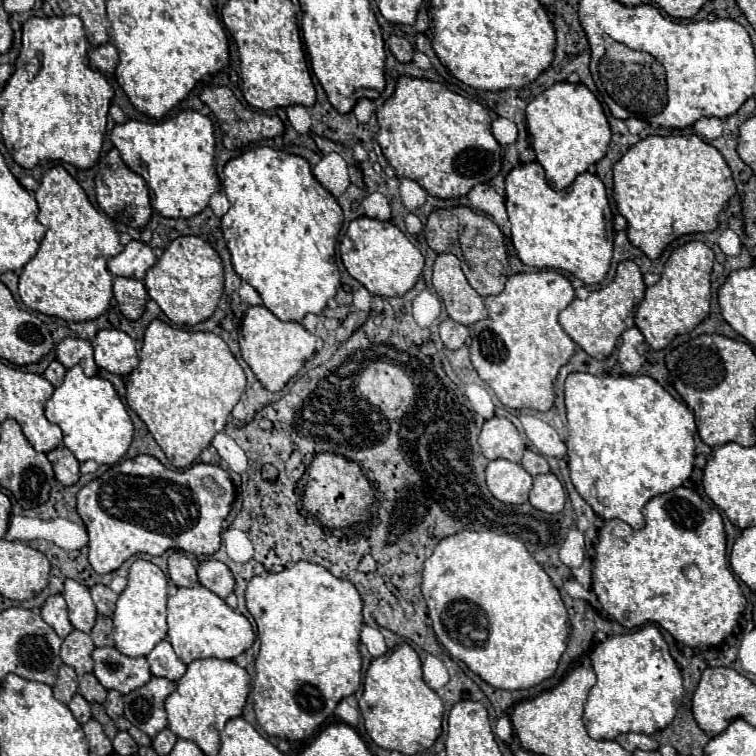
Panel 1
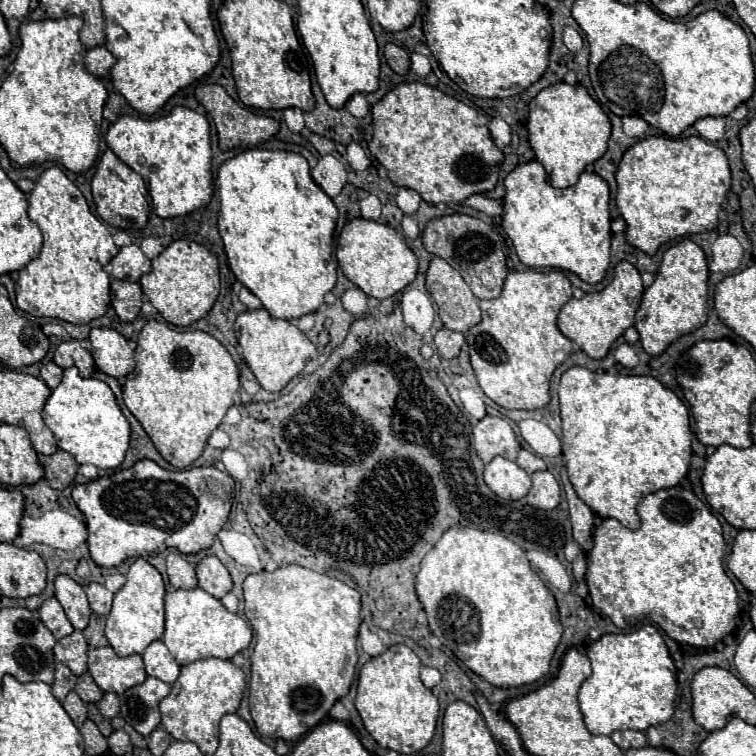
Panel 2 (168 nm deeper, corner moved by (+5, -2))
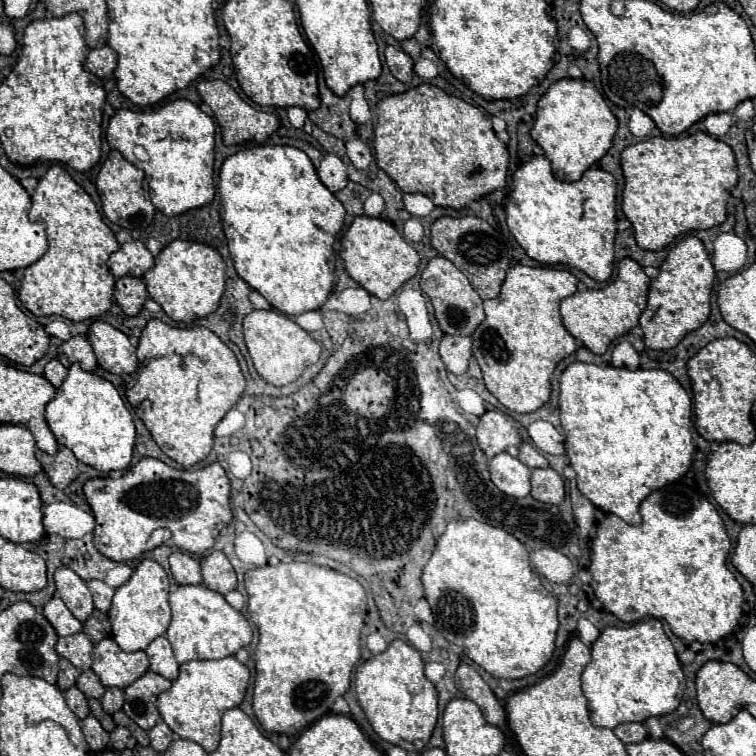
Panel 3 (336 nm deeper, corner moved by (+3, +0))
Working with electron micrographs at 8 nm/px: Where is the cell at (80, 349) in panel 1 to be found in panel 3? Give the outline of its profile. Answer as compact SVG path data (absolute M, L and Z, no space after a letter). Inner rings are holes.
M73 336L67 342L59 346L59 362L63 362L65 368L69 368L73 362L79 362L83 370L93 372L97 368L95 352L85 336Z

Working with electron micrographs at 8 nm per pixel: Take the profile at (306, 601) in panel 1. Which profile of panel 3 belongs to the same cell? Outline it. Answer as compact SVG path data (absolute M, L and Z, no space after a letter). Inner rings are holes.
M279 562L277 566L253 568L245 574L245 588L249 594L249 616L259 628L259 644L253 654L256 668L253 712L265 732L299 736L349 690L351 672L361 658L359 634L367 610L367 594L357 580L307 562Z

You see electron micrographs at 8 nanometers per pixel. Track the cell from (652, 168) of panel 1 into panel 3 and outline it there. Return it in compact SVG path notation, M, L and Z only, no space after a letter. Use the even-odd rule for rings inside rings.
M705 134L655 136L621 152L621 170L625 176L623 212L633 224L639 248L660 251L679 234L691 230L709 230L727 218L727 200L737 184L737 166L733 150Z

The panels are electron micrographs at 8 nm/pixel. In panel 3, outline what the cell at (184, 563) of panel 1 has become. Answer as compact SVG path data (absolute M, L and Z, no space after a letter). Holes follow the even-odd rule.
M173 552L169 556L171 574L177 584L203 584L199 560L185 552Z

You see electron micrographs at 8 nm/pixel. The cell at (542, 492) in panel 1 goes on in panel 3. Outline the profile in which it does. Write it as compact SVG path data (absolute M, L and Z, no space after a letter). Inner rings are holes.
M537 468L531 474L531 496L545 504L561 504L565 498L563 478L553 468Z

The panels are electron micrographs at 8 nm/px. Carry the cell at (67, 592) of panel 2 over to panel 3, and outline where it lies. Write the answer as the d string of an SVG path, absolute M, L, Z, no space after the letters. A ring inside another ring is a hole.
M61 566L55 572L55 586L57 586L59 598L63 598L71 614L79 618L79 622L85 622L95 608L87 584L71 568Z

